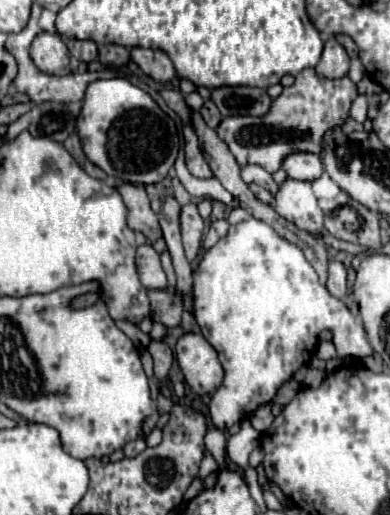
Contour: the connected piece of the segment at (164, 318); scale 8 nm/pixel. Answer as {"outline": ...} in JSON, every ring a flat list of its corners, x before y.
{"outline":[[150,290,150,318,154,322,164,324,166,328,174,328,180,324,182,316,182,298,172,290]]}

